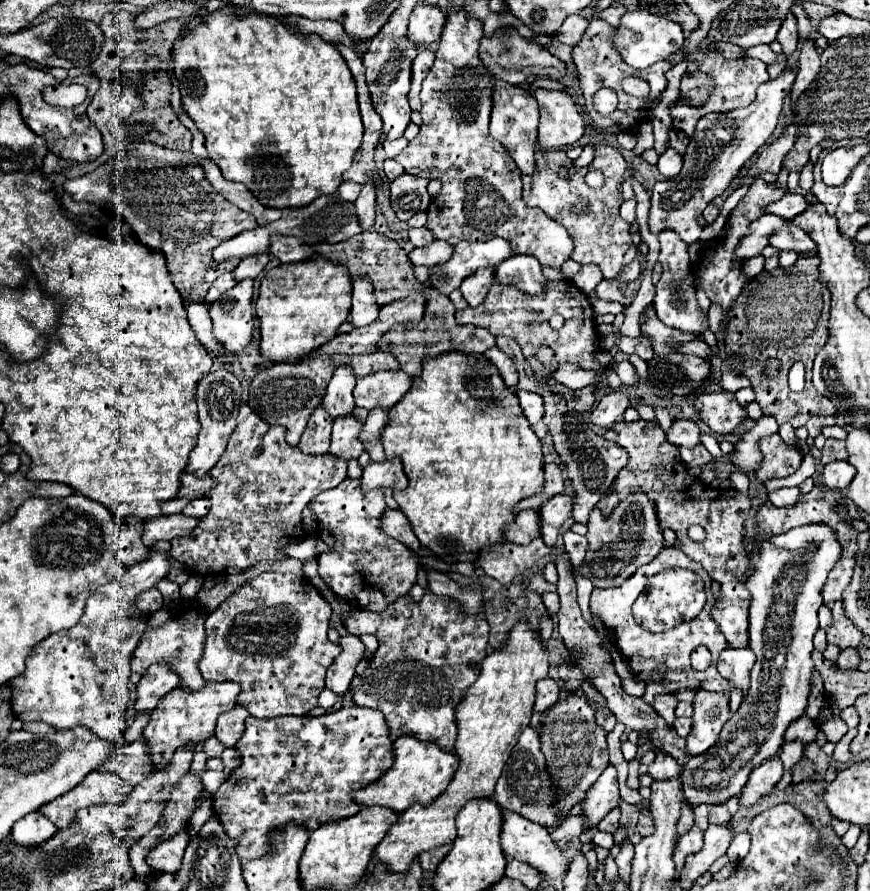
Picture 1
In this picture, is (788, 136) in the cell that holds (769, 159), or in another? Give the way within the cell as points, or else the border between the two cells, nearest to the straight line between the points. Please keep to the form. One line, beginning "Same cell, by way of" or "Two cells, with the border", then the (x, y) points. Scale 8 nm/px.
Same cell, by way of (780, 148)

